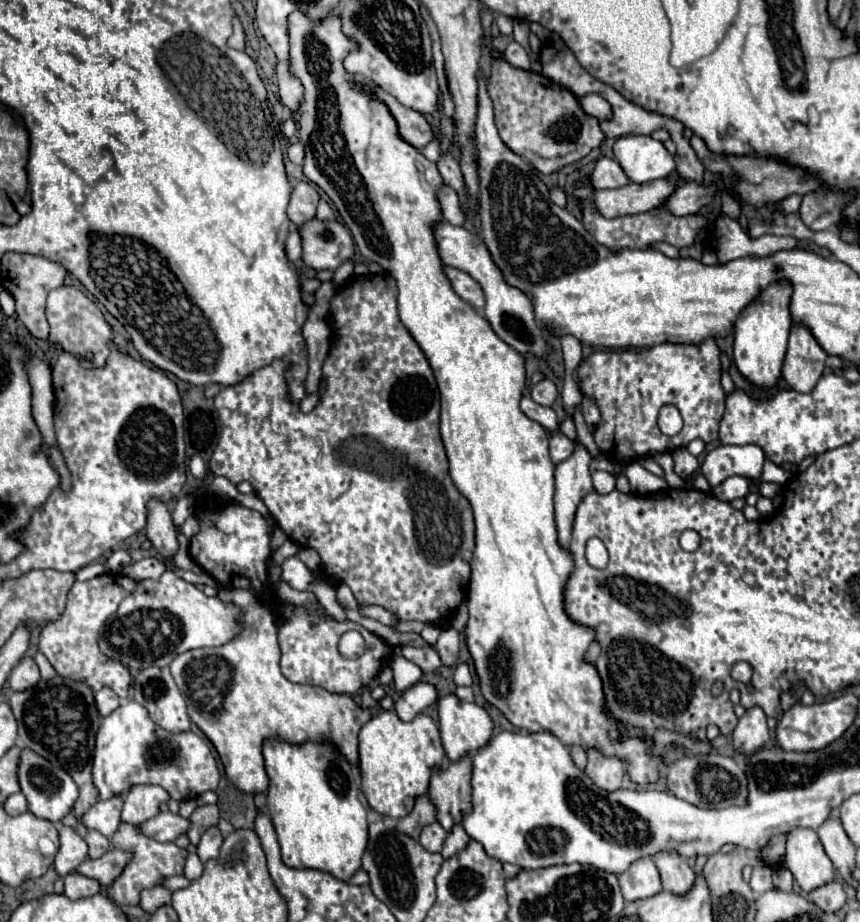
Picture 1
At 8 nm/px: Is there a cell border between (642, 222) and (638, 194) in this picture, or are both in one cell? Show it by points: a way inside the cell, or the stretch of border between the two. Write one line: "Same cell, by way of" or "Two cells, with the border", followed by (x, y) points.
Two cells, with the border (594, 190), (592, 196), (594, 206), (607, 219), (646, 213), (647, 211), (660, 208)

